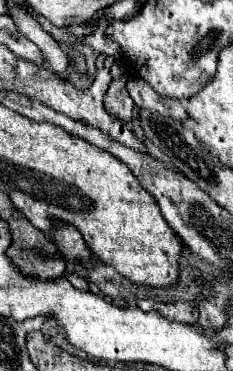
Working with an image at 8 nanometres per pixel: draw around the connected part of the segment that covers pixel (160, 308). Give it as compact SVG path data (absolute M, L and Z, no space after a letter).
M138 301L138 307L144 311L158 311L168 321L178 321L184 325L196 325L198 321L198 311L194 309L192 303L178 301L174 305L166 305L166 303L156 303L156 301Z

